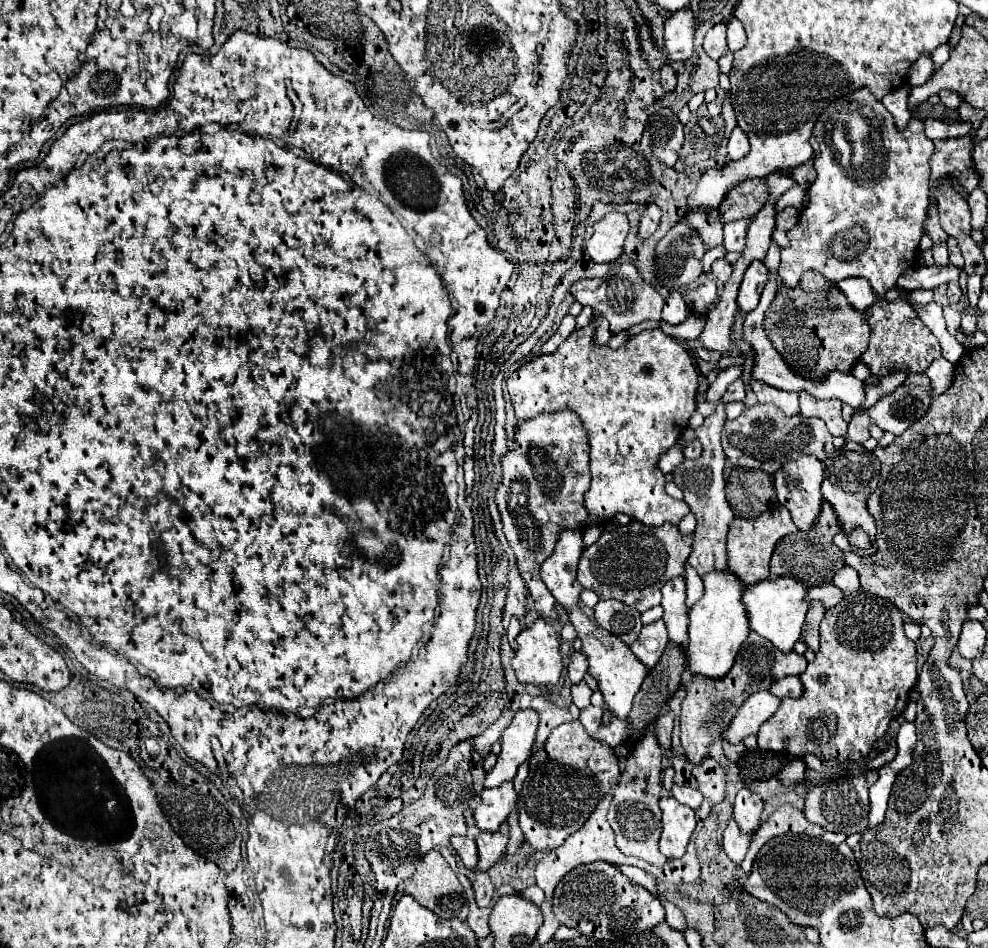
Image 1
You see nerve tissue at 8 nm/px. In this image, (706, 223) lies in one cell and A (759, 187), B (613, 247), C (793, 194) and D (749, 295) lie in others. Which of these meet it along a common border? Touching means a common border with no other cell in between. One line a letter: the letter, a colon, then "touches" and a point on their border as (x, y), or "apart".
A: touches (719, 218)
B: apart
C: apart
D: apart

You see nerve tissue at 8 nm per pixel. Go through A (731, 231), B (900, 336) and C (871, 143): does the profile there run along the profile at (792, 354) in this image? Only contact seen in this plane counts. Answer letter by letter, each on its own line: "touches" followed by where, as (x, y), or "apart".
A: apart
B: touches (869, 335)
C: touches (803, 275)

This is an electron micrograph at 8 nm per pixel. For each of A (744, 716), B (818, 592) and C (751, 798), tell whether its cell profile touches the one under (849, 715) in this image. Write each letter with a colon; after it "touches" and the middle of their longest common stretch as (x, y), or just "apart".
A: touches (770, 717)
B: touches (835, 604)
C: apart

